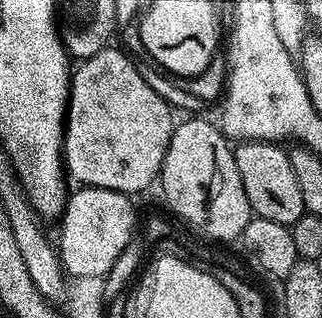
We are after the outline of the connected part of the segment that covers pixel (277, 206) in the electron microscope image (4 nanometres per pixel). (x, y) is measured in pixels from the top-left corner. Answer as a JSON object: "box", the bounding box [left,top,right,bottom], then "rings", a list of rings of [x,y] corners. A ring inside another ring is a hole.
{"box":[233,142,306,227],"rings":[[[240,142],[233,147],[236,168],[240,168],[244,196],[248,196],[251,211],[264,220],[276,220],[276,224],[291,227],[306,209],[300,197],[300,184],[296,184],[296,172],[292,172],[290,155],[282,149],[277,142]]]}

